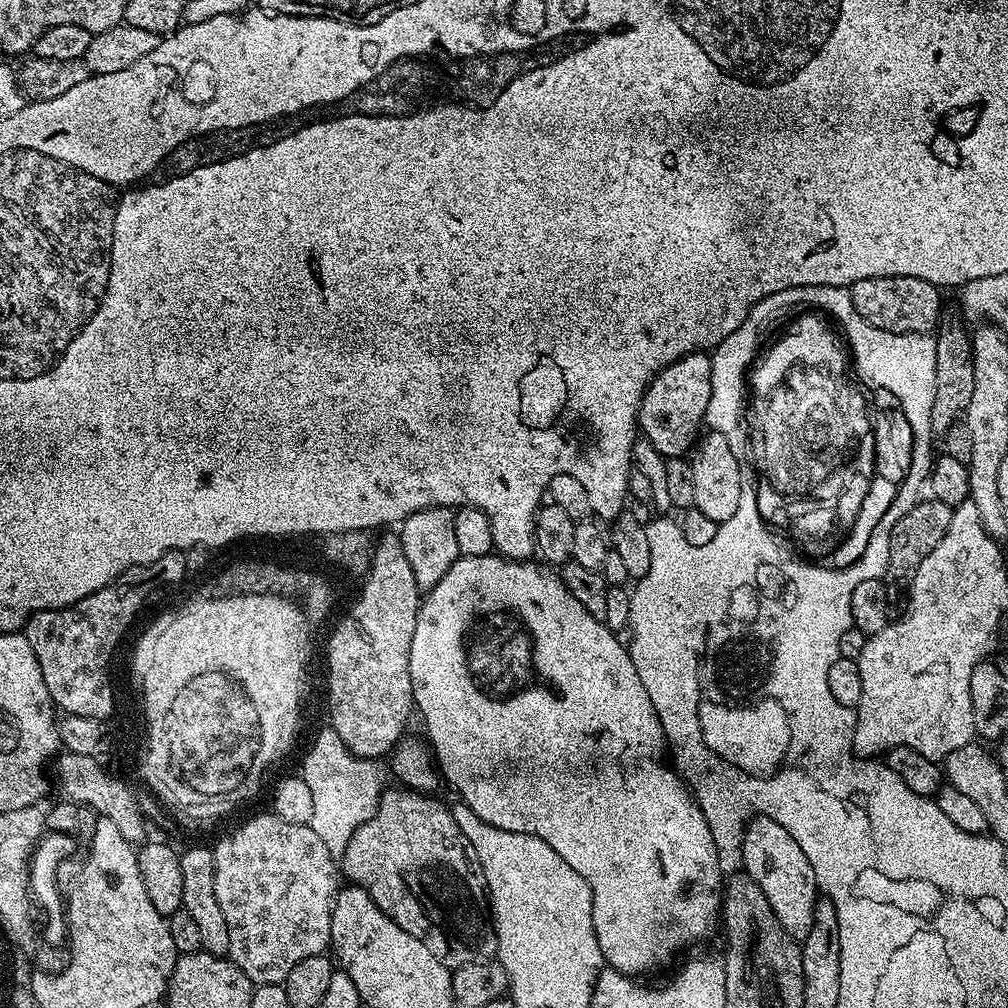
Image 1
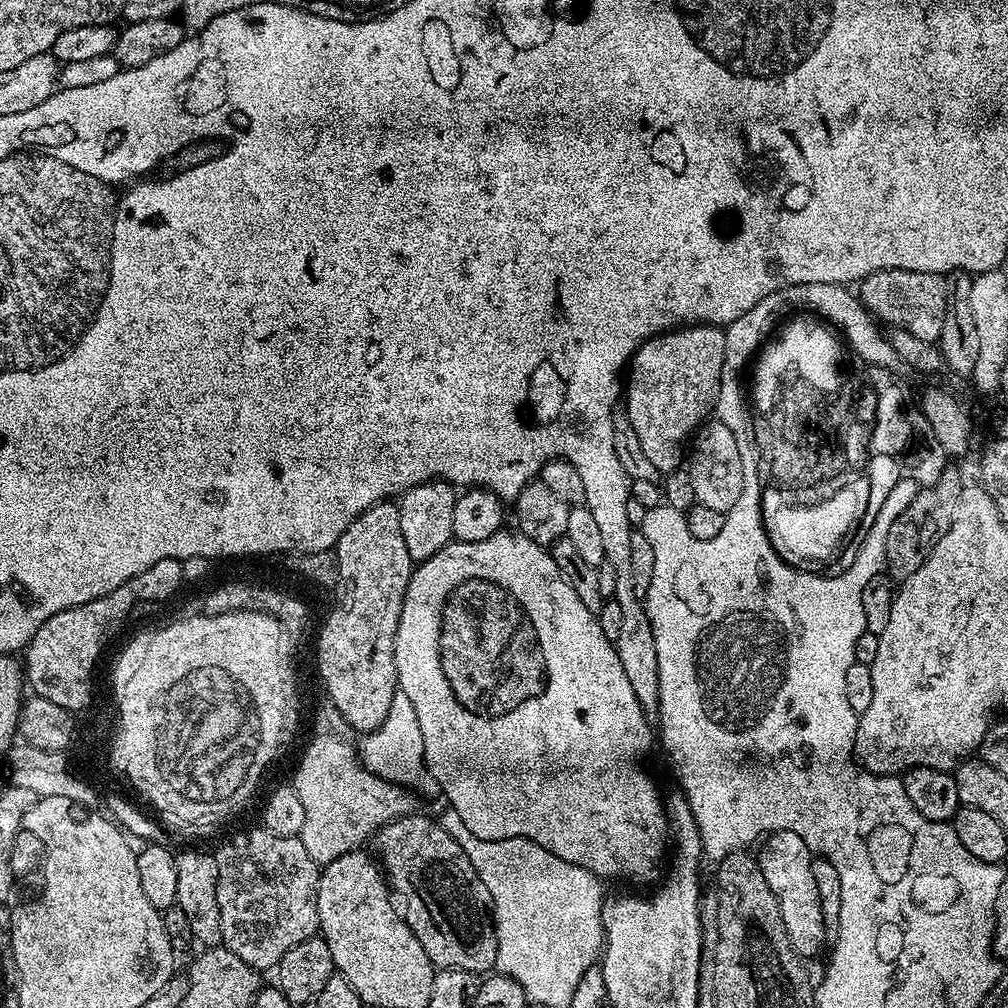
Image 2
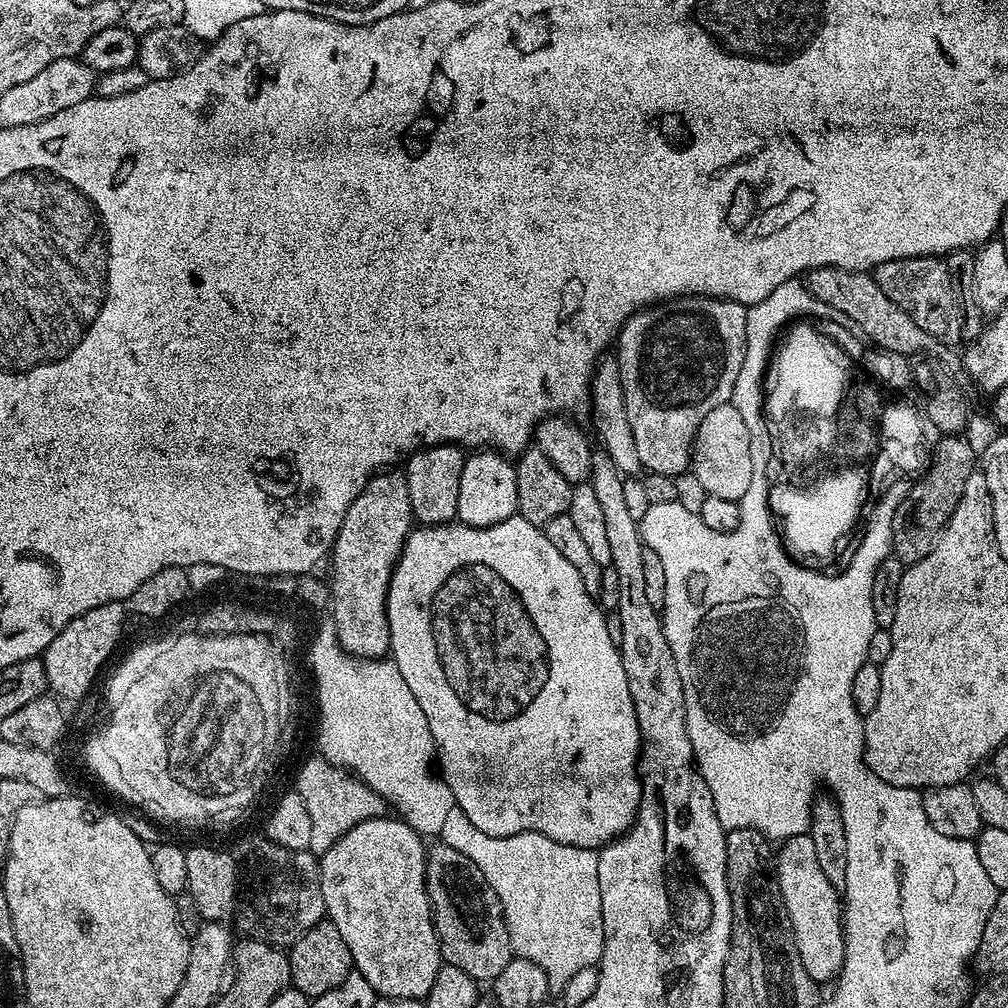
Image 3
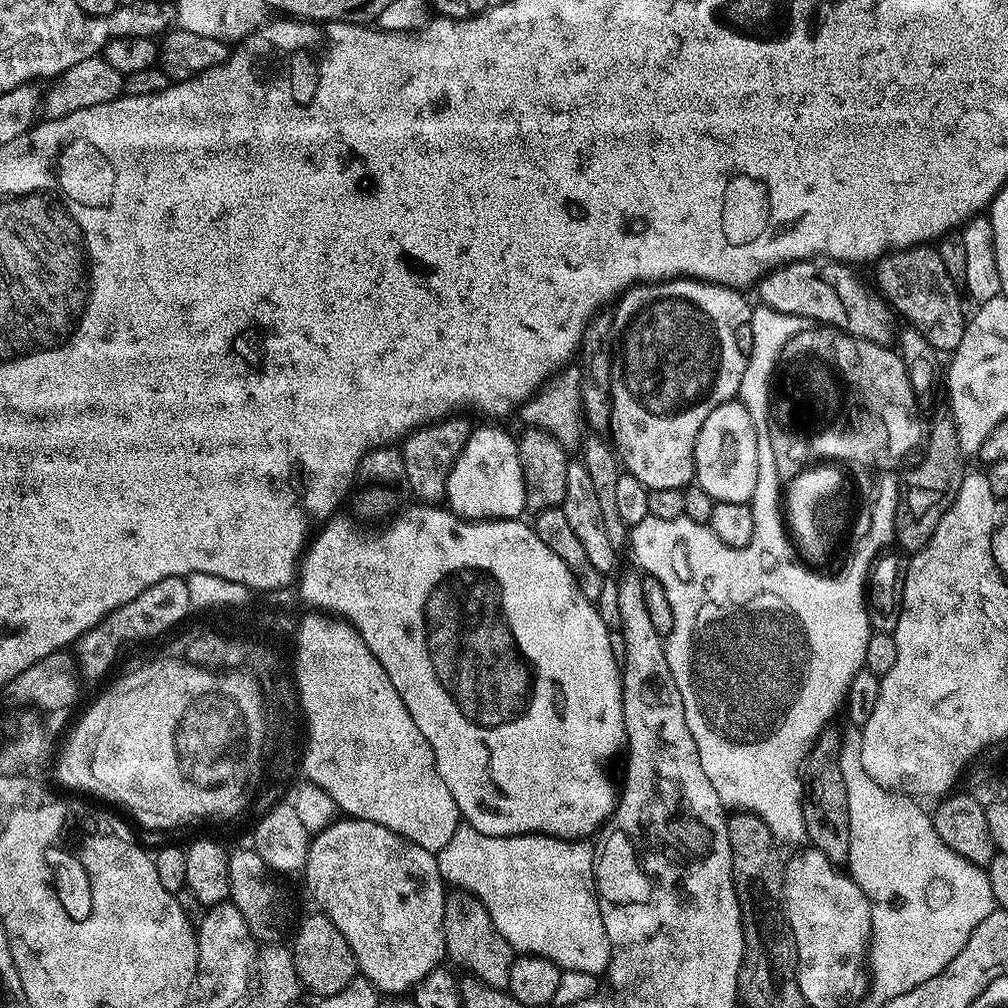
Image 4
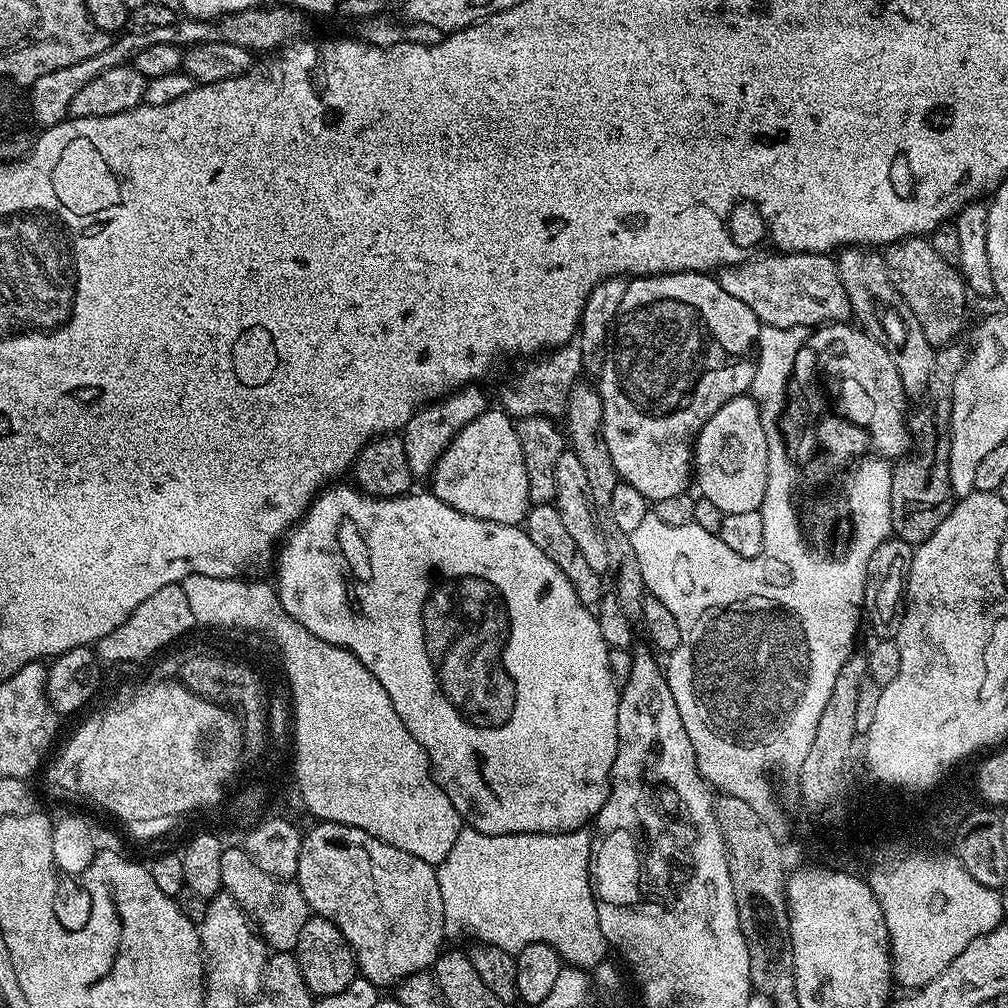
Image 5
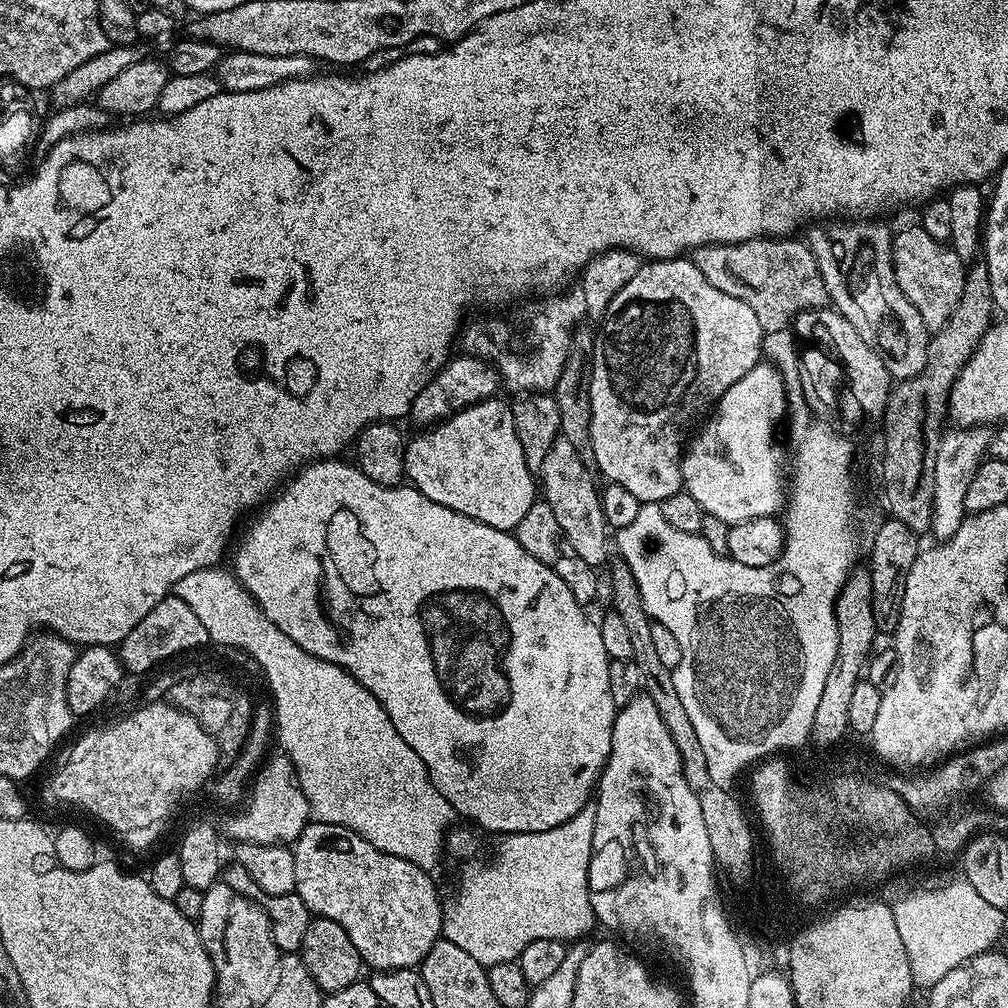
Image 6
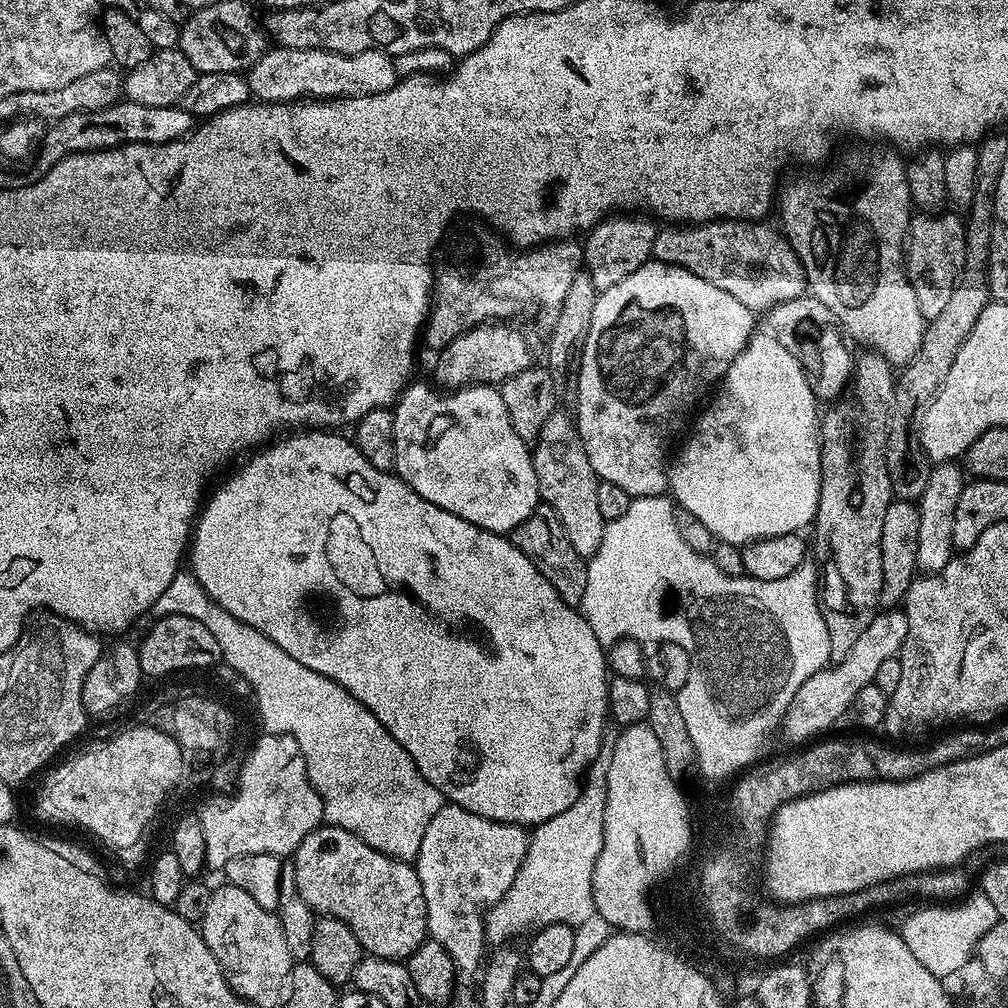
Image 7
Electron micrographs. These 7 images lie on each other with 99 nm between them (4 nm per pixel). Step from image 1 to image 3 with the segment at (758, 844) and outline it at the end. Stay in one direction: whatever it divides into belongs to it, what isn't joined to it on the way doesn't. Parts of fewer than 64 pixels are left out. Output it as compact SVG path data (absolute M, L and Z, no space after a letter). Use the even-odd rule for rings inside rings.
M811 835L791 836L789 840L783 841L779 845L775 861L776 881L782 890L786 914L790 914L792 929L796 935L796 945L800 947L802 966L806 966L806 974L810 974L810 978L815 980L817 985L824 986L828 979L828 983L835 981L836 977L840 975L840 968L844 965L842 957L844 913L841 893L834 886L830 886L830 878L826 878L825 874L822 874Z

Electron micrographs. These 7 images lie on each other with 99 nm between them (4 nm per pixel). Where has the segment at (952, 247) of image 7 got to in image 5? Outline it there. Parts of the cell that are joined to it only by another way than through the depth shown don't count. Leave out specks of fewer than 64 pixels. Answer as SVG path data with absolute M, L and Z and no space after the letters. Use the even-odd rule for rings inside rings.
M913 236L887 245L882 255L894 290L898 290L902 302L906 302L914 318L918 318L918 326L922 326L926 342L933 346L943 346L955 341L956 334L964 322L964 303L970 300L957 265L943 261L930 240L924 236Z

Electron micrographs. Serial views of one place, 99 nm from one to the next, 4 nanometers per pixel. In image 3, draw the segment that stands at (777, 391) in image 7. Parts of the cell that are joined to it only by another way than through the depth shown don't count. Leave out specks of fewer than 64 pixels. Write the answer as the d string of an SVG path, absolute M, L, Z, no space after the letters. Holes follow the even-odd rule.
M731 402L718 406L718 410L710 410L710 414L702 418L702 426L698 426L696 441L692 444L690 470L698 476L709 496L739 502L749 495L752 477L750 430L746 430L742 414L738 414Z

